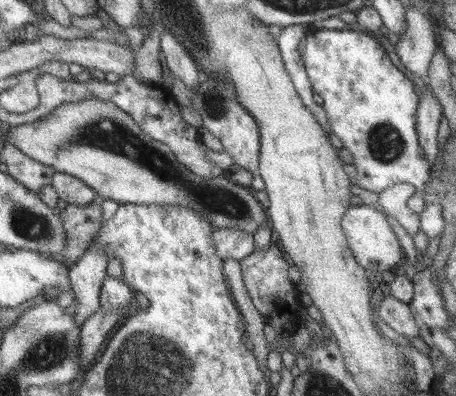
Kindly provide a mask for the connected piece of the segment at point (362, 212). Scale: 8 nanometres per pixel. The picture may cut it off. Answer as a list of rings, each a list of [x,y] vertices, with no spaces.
[[[351,205],[343,215],[341,228],[353,251],[354,257],[363,268],[370,268],[377,275],[403,265],[405,254],[399,238],[395,236],[384,213],[372,205]]]

